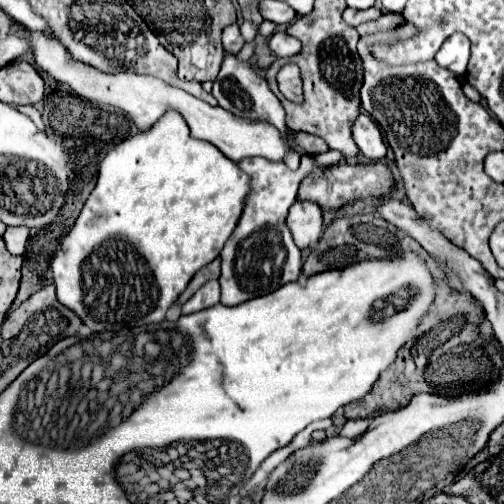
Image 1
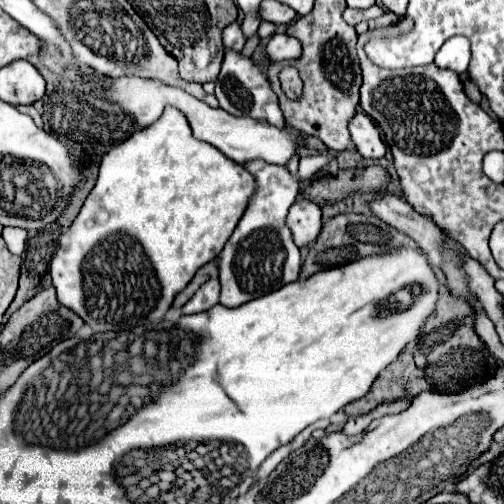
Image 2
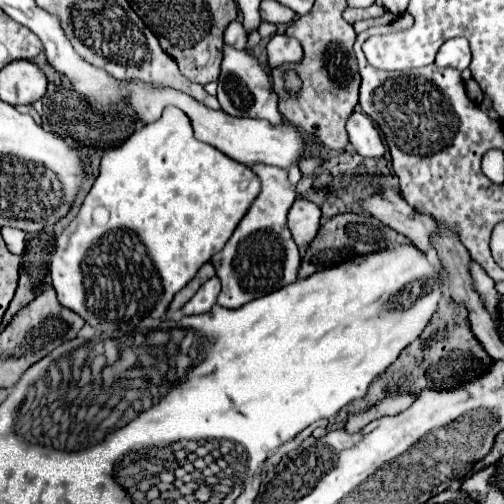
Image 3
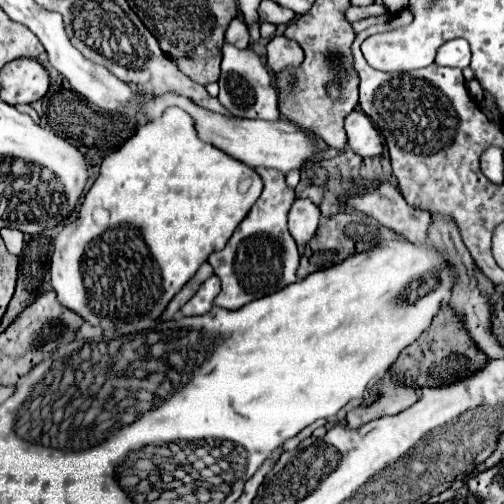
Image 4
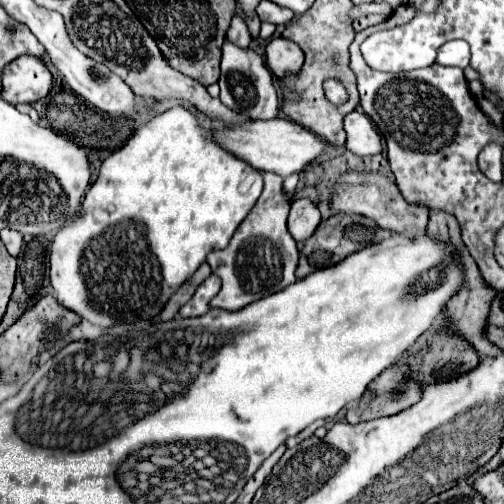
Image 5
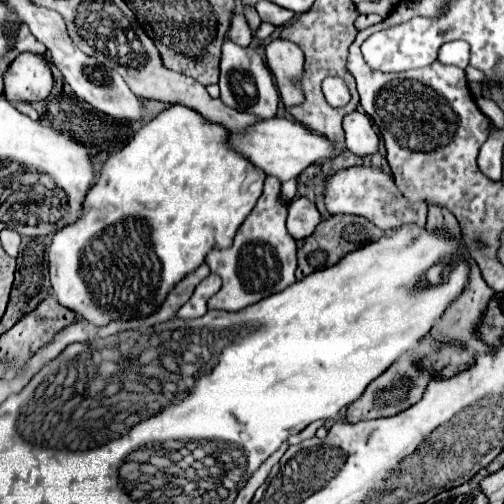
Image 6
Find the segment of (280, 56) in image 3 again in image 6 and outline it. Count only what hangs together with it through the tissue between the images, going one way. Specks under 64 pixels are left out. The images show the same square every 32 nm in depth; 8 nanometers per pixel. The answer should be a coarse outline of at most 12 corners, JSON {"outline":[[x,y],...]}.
{"outline":[[290,40],[266,46],[266,64],[284,106],[300,104],[302,50]]}

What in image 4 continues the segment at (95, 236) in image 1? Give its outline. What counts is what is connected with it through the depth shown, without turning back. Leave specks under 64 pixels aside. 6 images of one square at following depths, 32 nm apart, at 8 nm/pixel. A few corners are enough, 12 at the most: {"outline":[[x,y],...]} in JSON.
{"outline":[[166,108],[56,236],[60,304],[158,320],[260,192]]}

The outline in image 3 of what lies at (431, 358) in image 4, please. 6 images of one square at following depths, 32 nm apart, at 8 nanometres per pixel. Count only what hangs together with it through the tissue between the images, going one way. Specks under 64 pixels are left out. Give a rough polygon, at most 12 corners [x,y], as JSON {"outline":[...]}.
{"outline":[[446,298],[420,338],[348,412],[388,390],[458,388],[494,360]]}

